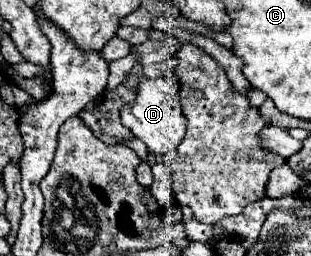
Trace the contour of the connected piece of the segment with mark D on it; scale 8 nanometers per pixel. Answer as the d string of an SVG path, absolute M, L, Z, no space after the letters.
M176 76L170 78L142 78L136 88L136 100L126 104L120 110L122 124L138 136L142 142L146 142L148 150L156 156L164 156L170 150L178 148L186 134L186 118L182 114L180 106L180 80Z

